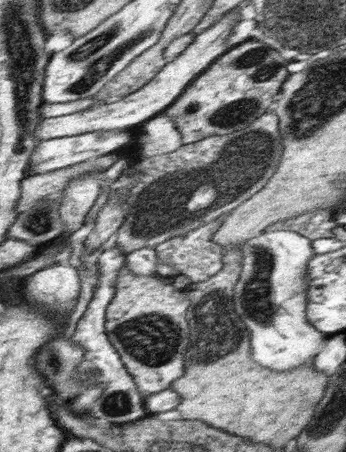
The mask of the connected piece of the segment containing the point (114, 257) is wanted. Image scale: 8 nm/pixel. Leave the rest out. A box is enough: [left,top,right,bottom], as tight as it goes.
[72,246,157,424]

